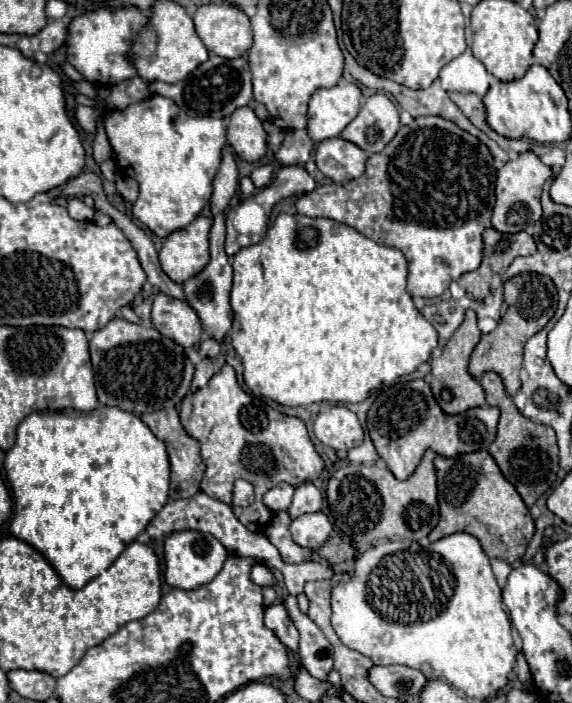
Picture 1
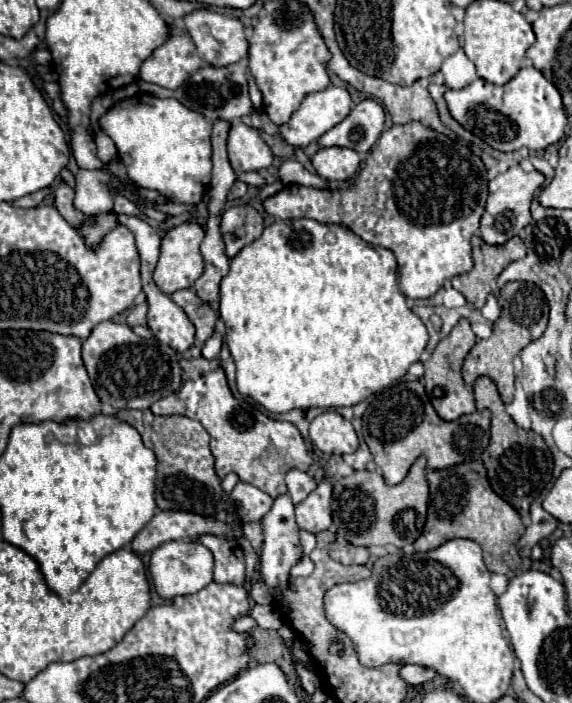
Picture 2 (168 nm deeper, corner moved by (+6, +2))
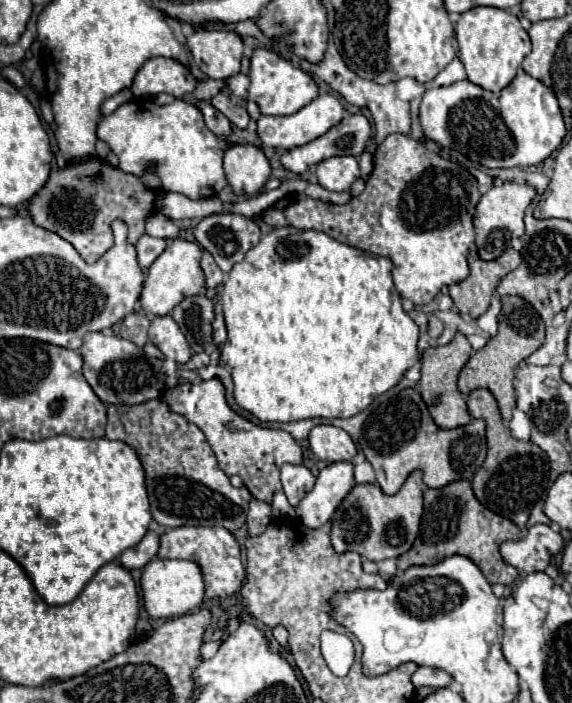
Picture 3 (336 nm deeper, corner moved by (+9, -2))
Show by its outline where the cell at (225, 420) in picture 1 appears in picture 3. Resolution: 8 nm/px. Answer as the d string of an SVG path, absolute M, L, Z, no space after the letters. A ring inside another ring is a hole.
M219 378L203 380L199 384L191 384L191 382L177 384L175 388L165 390L161 398L163 402L167 402L171 412L185 416L189 422L197 424L203 430L207 442L211 444L217 456L221 470L227 476L233 476L233 474L241 476L245 488L253 494L253 498L261 502L269 504L273 500L273 494L281 490L279 470L285 462L289 464L303 462L303 452L289 432L275 430L275 428L263 428L247 420L245 416L239 416L237 412L233 412L229 404L225 402L225 390Z

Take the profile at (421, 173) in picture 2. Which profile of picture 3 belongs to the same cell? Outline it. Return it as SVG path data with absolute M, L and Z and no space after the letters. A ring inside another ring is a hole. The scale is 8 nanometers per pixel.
M389 134L377 148L375 148L375 154L373 154L373 172L369 176L369 180L365 182L365 190L351 198L351 202L347 204L331 204L331 202L321 202L321 200L315 200L315 198L309 198L309 196L303 196L303 194L289 194L285 198L281 198L279 202L275 202L271 208L267 208L261 218L265 224L269 226L293 226L293 228L299 228L299 230L321 230L325 234L329 234L331 238L343 242L343 244L349 244L353 248L359 248L363 252L369 252L369 254L377 254L377 256L387 256L391 258L393 262L393 282L395 282L395 288L397 292L401 294L401 298L409 298L413 304L429 304L437 292L443 288L443 286L451 286L451 284L457 284L461 280L465 280L469 276L469 266L467 266L467 254L469 254L469 244L475 240L475 230L473 230L473 214L475 214L475 206L479 202L481 194L479 194L479 184L475 180L475 176L471 176L463 166L451 162L451 160L445 160L441 158L439 154L435 152L429 152L419 140L413 140L411 136L405 136L405 134Z

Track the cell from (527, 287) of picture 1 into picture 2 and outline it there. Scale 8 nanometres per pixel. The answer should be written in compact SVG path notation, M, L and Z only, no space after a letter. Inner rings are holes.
M508 282L500 292L498 302L500 302L502 314L500 314L498 322L494 324L492 336L486 340L478 340L474 344L474 348L468 352L468 356L464 360L462 374L464 374L464 382L468 386L472 386L478 376L492 378L498 386L498 392L500 392L504 404L510 404L512 396L514 396L512 360L514 360L514 356L520 354L520 350L524 346L528 346L528 342L532 342L544 334L546 324L548 324L548 304L546 304L540 288L530 282Z

